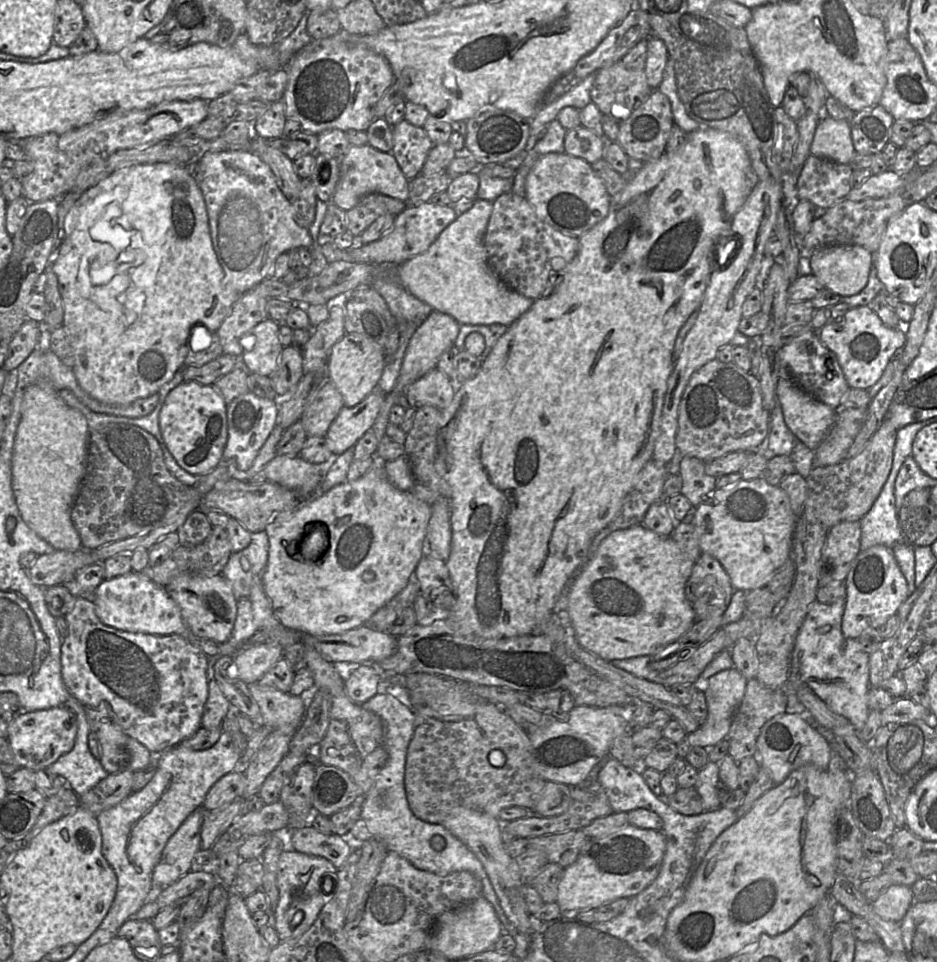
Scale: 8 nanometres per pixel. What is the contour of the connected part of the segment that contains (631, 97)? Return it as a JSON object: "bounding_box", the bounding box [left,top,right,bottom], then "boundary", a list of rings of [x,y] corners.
{"bounding_box":[591,60,654,122],"boundary":[[[621,60],[594,73],[591,101],[616,122],[628,119],[654,91],[647,83],[645,70],[629,69]]]}

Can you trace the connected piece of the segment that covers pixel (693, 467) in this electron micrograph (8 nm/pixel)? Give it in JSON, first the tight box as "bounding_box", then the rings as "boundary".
{"bounding_box":[678,457,717,508],"boundary":[[[678,457],[678,474],[682,478],[680,494],[683,494],[694,508],[717,488],[716,478],[706,473],[704,462],[697,458]]]}

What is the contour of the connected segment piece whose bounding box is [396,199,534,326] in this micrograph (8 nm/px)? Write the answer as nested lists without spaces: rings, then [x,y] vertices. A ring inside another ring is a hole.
[[[476,199],[469,210],[440,233],[427,251],[396,267],[396,279],[408,292],[433,310],[452,316],[460,325],[510,326],[534,302],[508,287],[489,264],[484,235],[492,211],[493,202]]]

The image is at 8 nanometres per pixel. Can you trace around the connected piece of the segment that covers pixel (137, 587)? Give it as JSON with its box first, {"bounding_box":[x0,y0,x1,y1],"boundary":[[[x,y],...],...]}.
{"bounding_box":[92,571,221,657],"boundary":[[[131,571],[112,579],[104,579],[95,590],[92,603],[99,620],[117,630],[158,636],[179,635],[201,649],[207,657],[216,655],[221,645],[195,636],[186,626],[178,605],[166,588],[155,584],[142,572]]]}

